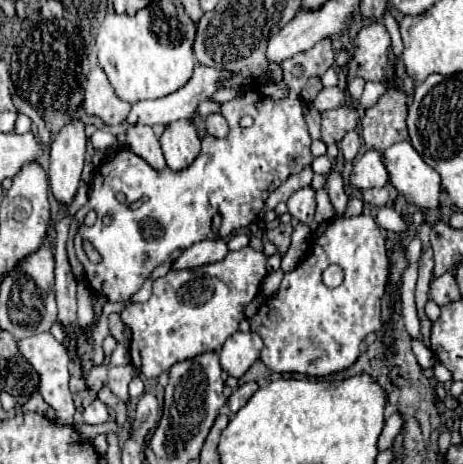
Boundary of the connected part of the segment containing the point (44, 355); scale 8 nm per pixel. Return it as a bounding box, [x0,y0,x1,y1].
[18,333,74,427]

